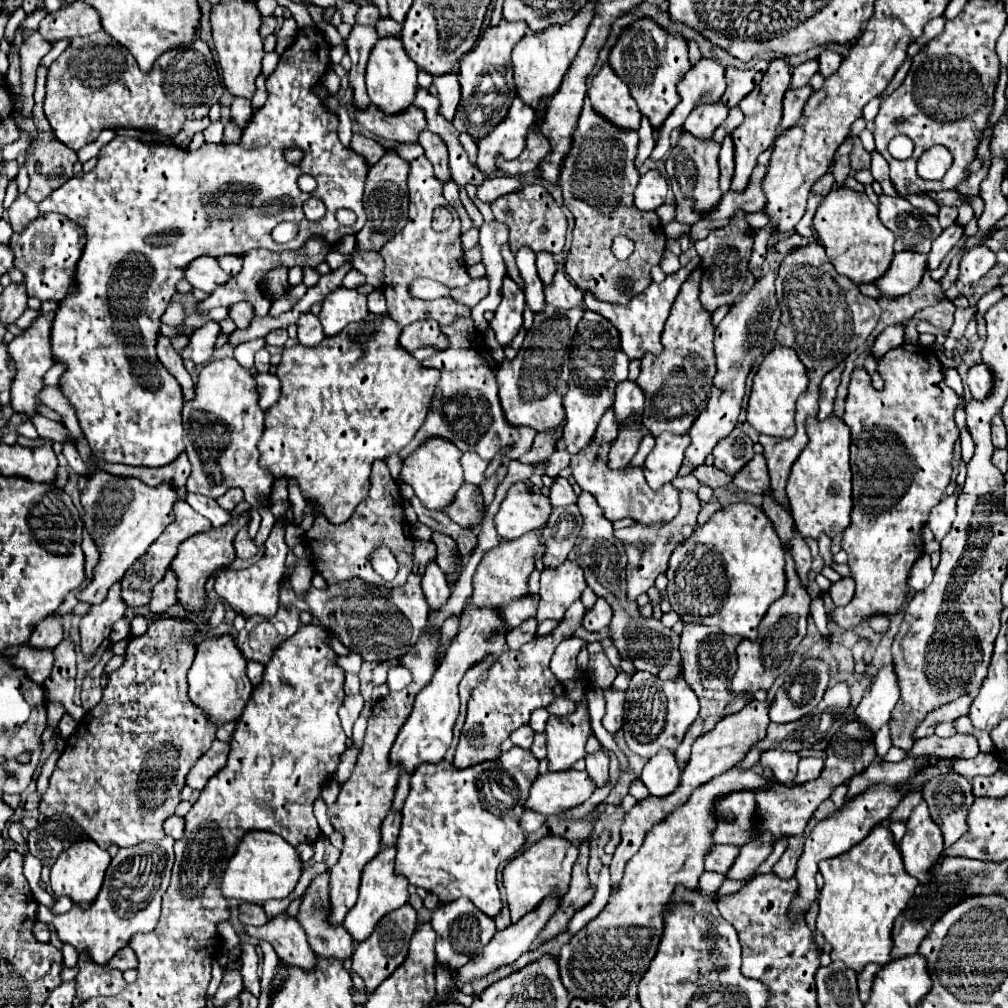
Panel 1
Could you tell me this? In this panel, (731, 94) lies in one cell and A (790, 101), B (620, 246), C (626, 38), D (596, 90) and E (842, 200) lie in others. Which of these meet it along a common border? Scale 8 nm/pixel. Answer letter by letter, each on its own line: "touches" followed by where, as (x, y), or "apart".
A: apart
B: apart
C: apart
D: apart
E: apart

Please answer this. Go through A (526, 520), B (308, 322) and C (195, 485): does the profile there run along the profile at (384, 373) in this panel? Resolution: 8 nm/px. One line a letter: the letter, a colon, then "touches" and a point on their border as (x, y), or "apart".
A: apart
B: touches (310, 346)
C: touches (259, 451)

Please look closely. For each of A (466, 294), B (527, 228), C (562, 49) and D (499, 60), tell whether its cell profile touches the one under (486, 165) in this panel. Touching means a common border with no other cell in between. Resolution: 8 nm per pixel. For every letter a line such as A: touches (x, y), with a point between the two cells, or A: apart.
A: apart
B: apart
C: touches (525, 102)
D: touches (499, 121)

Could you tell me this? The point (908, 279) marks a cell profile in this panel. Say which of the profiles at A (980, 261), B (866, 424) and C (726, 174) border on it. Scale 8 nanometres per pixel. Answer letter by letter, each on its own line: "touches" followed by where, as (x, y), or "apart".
A: apart
B: apart
C: apart

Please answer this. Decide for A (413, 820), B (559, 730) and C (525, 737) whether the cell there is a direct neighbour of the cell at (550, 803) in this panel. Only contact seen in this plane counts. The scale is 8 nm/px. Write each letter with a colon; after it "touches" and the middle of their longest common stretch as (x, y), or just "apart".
A: touches (528, 793)
B: touches (560, 770)
C: apart

